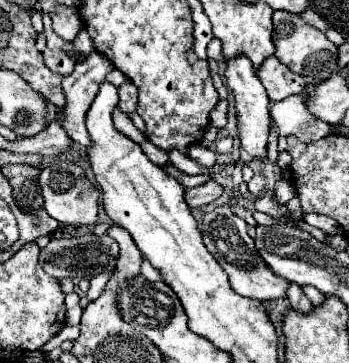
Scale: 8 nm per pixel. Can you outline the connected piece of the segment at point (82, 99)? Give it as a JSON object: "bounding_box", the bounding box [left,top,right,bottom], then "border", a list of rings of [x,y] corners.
{"bounding_box":[64,51,114,147],"border":[[[92,51],[84,63],[78,63],[76,69],[64,77],[64,91],[66,91],[66,119],[64,127],[72,141],[90,147],[92,139],[86,131],[86,113],[96,97],[100,85],[106,81],[106,75],[114,69],[112,61],[108,61],[100,51]]]}

